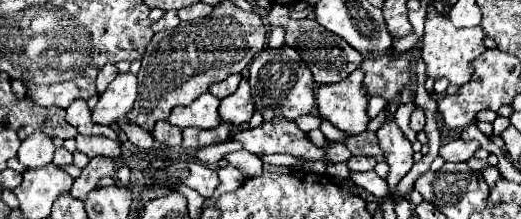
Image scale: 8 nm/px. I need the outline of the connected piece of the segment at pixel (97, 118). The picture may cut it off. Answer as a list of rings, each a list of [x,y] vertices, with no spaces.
[[[119,73],[107,87],[103,95],[99,95],[99,101],[95,109],[91,111],[93,123],[99,125],[115,125],[121,117],[127,117],[127,113],[133,109],[133,103],[137,99],[137,77],[133,73]]]

